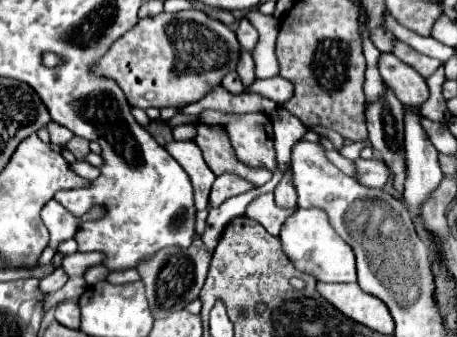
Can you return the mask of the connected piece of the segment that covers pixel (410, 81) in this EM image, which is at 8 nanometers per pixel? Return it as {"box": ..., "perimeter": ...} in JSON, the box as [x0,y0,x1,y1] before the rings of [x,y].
{"box":[377,54,429,106],"perimeter":[[[381,54],[377,68],[381,78],[393,88],[405,106],[421,106],[429,98],[425,78],[409,64],[401,62],[395,54]]]}

